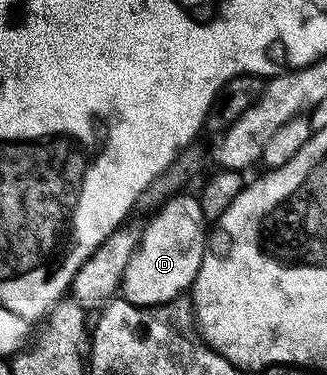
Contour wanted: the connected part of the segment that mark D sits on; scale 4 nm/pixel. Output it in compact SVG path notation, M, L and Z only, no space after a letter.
M181 193L167 200L141 232L138 246L125 265L120 286L123 298L133 305L162 305L185 294L194 284L206 250L208 222L198 197L188 194Z

